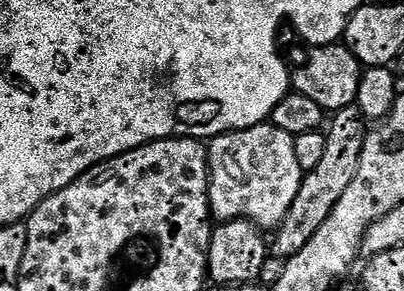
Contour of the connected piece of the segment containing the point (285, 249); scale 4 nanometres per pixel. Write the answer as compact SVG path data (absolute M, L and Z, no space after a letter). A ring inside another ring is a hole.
M354 105L345 107L332 116L327 130L324 132L325 148L323 149L323 161L315 165L301 181L301 188L287 213L287 217L281 222L280 227L276 228L274 239L271 239L271 255L284 261L295 257L315 237L315 232L323 221L335 209L339 197L347 193L347 185L351 185L351 180L355 178L355 173L359 169L359 157L363 153L363 141L367 134L367 120L361 114L360 107ZM333 119L333 124L332 123Z

